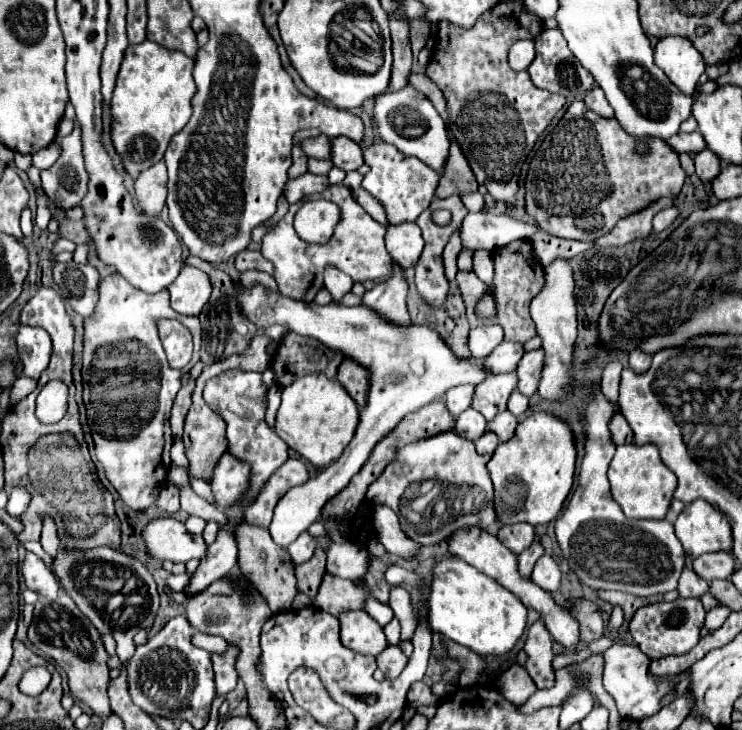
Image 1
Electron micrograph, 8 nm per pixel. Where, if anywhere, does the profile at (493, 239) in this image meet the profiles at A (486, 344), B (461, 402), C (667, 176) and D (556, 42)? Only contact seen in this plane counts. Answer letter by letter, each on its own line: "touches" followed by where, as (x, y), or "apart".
A: apart
B: apart
C: touches (535, 224)
D: apart

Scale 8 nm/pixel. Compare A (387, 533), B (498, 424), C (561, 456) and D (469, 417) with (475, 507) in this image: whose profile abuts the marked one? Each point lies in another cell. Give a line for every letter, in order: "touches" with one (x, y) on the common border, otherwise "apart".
A: touches (399, 521)
B: apart
C: touches (492, 487)
D: touches (464, 436)

